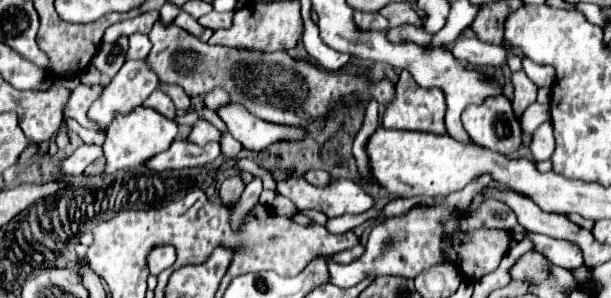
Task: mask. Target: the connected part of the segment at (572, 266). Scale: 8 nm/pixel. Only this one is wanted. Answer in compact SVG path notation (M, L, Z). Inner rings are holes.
M513 234L515 242L521 242L523 238L529 238L533 244L533 250L543 254L551 264L561 266L565 270L579 270L583 266L583 256L579 254L579 250L575 250L575 246L567 246L567 242L557 242L553 238L541 236L541 234Z

